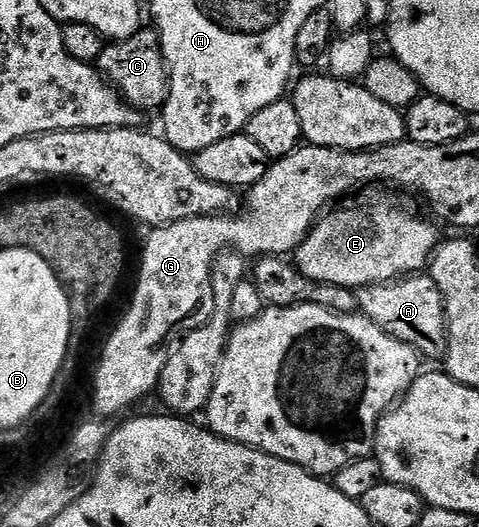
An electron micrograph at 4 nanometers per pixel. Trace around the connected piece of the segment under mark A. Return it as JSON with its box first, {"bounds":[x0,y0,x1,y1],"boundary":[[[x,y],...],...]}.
{"bounds":[358,274,447,360],"boundary":[[[430,274],[408,275],[393,283],[374,283],[358,292],[359,311],[372,319],[385,333],[407,343],[424,360],[442,360],[447,354],[447,307],[441,289]]]}

